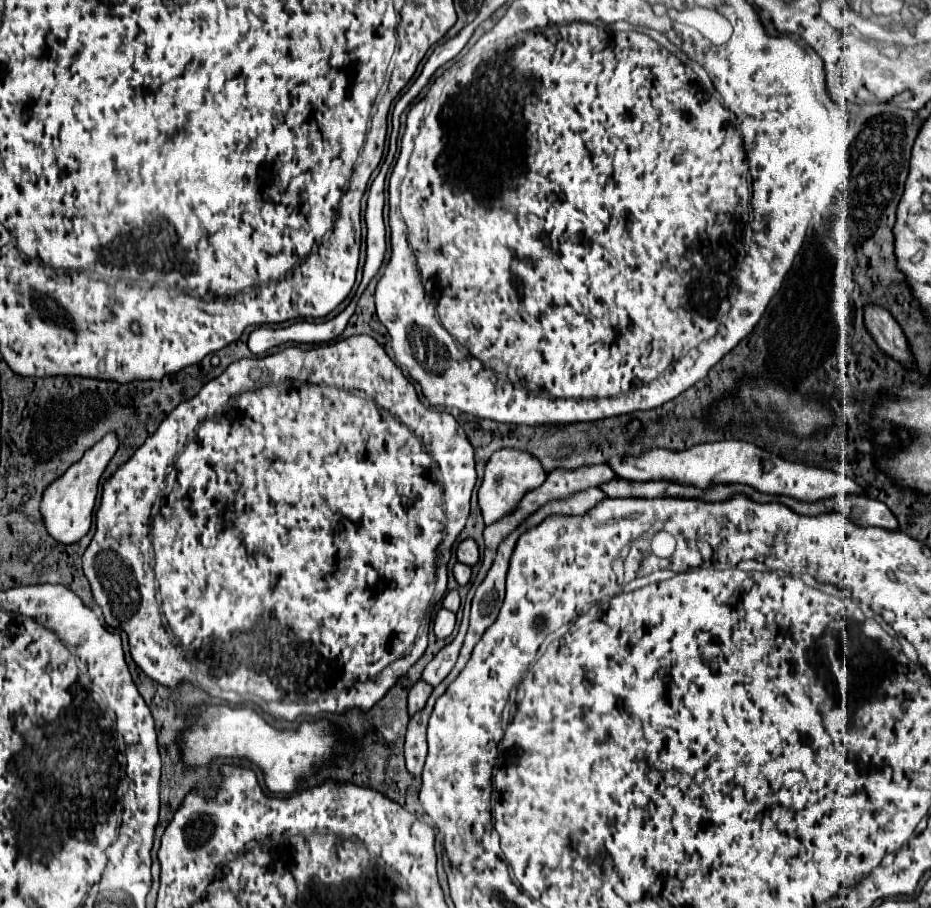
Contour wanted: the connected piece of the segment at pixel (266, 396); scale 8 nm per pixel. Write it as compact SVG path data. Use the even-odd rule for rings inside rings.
M357 335L337 341L335 345L323 345L305 351L299 347L287 347L275 355L231 363L223 375L211 379L193 399L183 401L159 425L155 435L151 435L137 449L137 453L115 471L115 475L103 485L101 507L97 511L97 529L91 545L83 553L82 568L91 583L97 605L103 609L107 625L127 633L133 661L147 673L147 677L155 679L157 683L175 687L179 681L191 681L211 697L219 697L231 703L243 703L243 695L255 695L259 701L271 701L257 703L263 711L269 711L271 715L287 721L297 719L301 713L343 713L349 707L367 711L395 685L401 675L407 673L407 669L427 649L429 607L431 601L435 605L435 601L442 599L447 592L447 563L451 557L451 545L467 521L469 499L475 481L477 473L473 447L469 445L465 431L449 413L429 409L417 399L413 385L405 379L401 369L389 359L385 349L375 339L369 335ZM309 379L333 379L333 385L327 385L325 381L315 383ZM155 499L161 499L161 509L153 517L151 507ZM155 579L161 589L161 605L157 603ZM265 671L287 671L287 687L283 679L277 679L277 675L273 677L271 685ZM263 685L273 687L271 695L261 695Z

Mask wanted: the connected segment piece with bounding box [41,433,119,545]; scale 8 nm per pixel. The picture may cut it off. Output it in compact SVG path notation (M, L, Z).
M113 433L105 435L97 445L93 445L91 449L85 451L85 455L81 457L81 461L73 463L73 467L69 467L67 473L63 473L59 479L55 479L43 491L41 517L45 521L47 533L57 543L63 543L63 545L77 543L91 529L91 517L93 517L93 507L95 507L95 499L97 499L99 479L101 479L107 463L111 461L111 457L115 455L117 445L119 443L117 443L117 437Z

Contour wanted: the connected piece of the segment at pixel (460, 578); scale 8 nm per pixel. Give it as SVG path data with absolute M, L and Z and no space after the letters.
M455 563L453 565L453 577L457 579L457 583L459 585L465 585L465 583L469 583L469 579L471 579L471 569L465 565L465 563Z

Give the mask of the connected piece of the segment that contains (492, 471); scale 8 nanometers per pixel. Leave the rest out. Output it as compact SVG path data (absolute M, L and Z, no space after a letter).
M499 449L491 455L491 459L485 465L485 475L483 475L483 483L479 487L479 507L485 519L485 525L495 523L497 519L501 519L503 515L507 515L509 511L515 509L515 505L521 501L521 497L539 487L545 481L545 471L539 463L537 457L533 457L527 451L519 451L519 449Z

